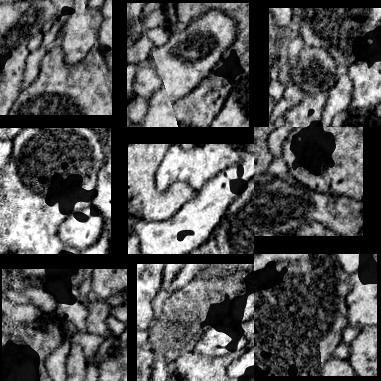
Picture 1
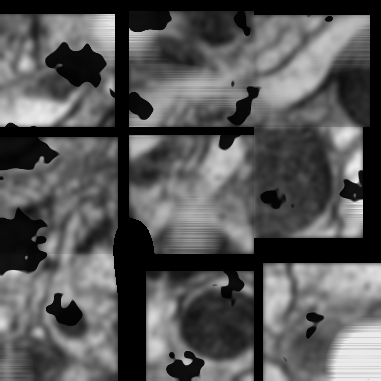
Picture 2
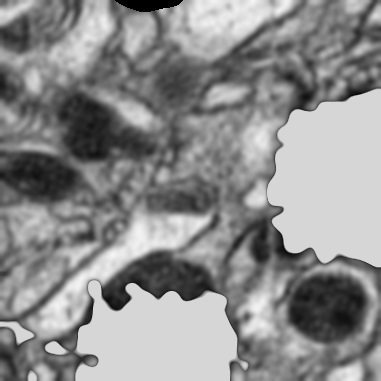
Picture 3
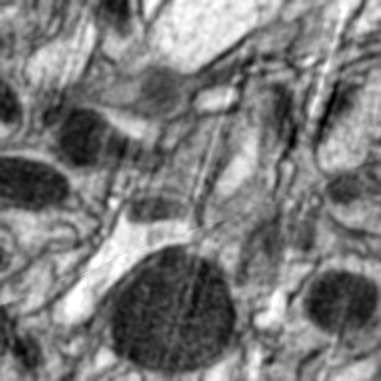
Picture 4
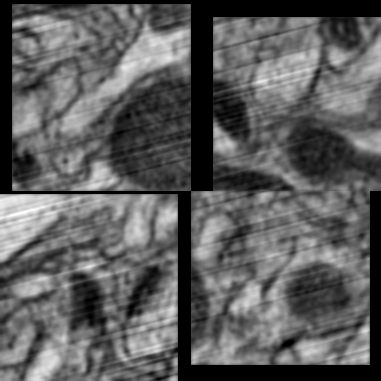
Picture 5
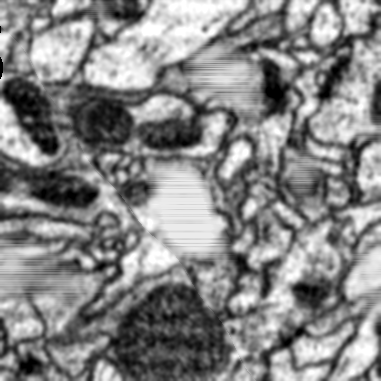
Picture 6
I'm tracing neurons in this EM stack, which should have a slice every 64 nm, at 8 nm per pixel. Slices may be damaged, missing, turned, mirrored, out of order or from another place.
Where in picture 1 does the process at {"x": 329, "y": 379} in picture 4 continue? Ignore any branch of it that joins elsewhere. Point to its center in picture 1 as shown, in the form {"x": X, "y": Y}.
{"x": 82, "y": 228}

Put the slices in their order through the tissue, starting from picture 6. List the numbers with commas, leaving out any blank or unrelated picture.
6, 5, 4, 3, 2, 1

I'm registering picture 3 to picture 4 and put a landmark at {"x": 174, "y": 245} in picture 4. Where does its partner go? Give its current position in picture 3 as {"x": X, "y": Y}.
{"x": 160, "y": 251}

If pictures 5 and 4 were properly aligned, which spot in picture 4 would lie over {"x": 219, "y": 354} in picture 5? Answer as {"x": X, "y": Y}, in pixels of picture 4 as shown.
{"x": 245, "y": 364}

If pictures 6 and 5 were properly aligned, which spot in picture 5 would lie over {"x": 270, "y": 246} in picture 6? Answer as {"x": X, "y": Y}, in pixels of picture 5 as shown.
{"x": 271, "y": 246}

